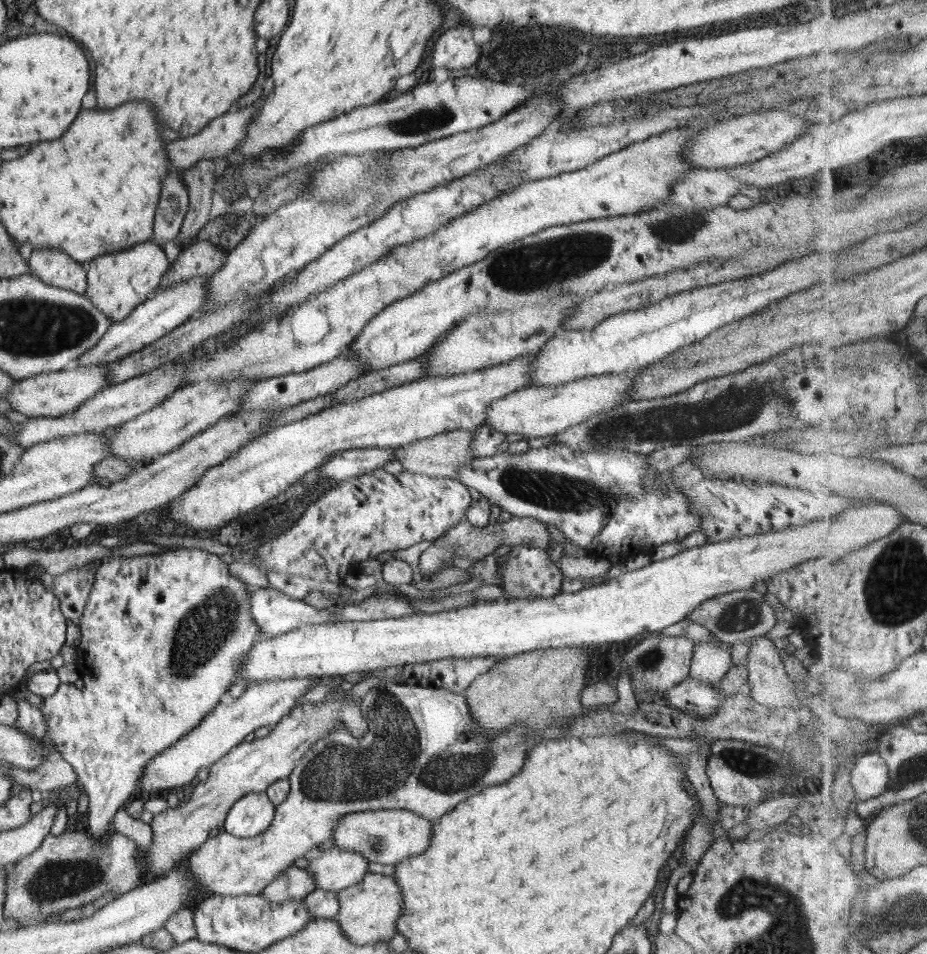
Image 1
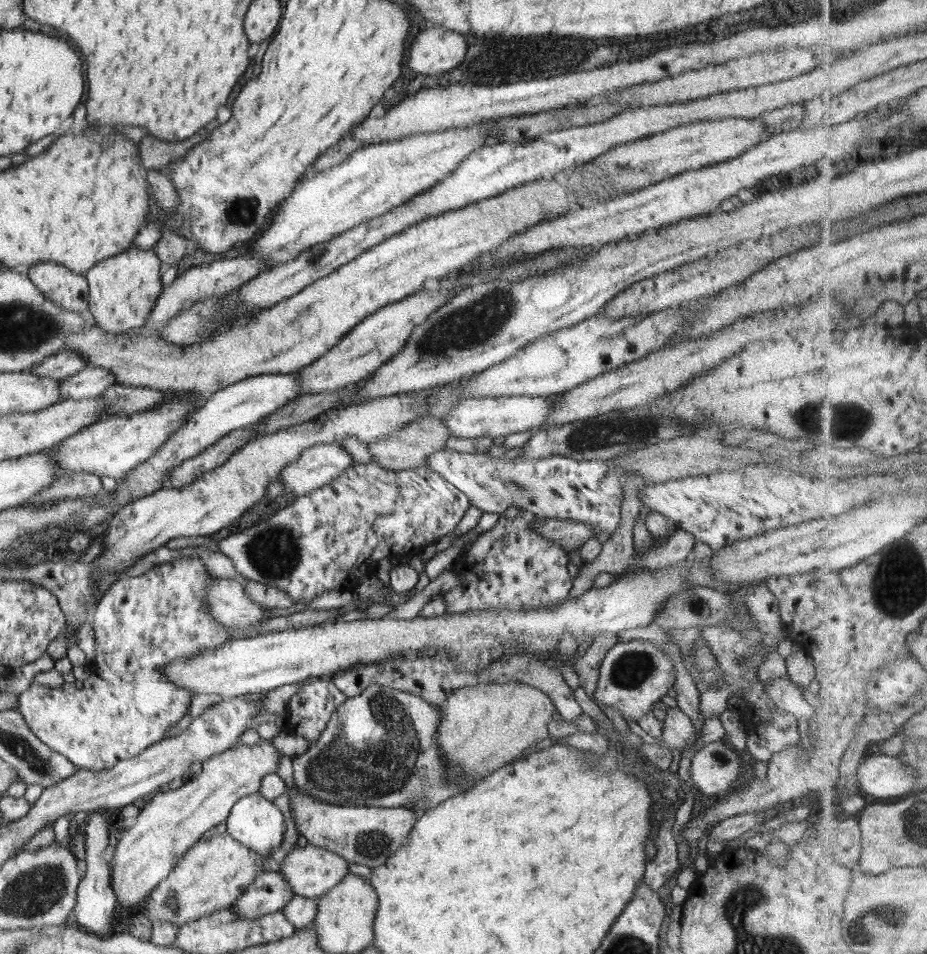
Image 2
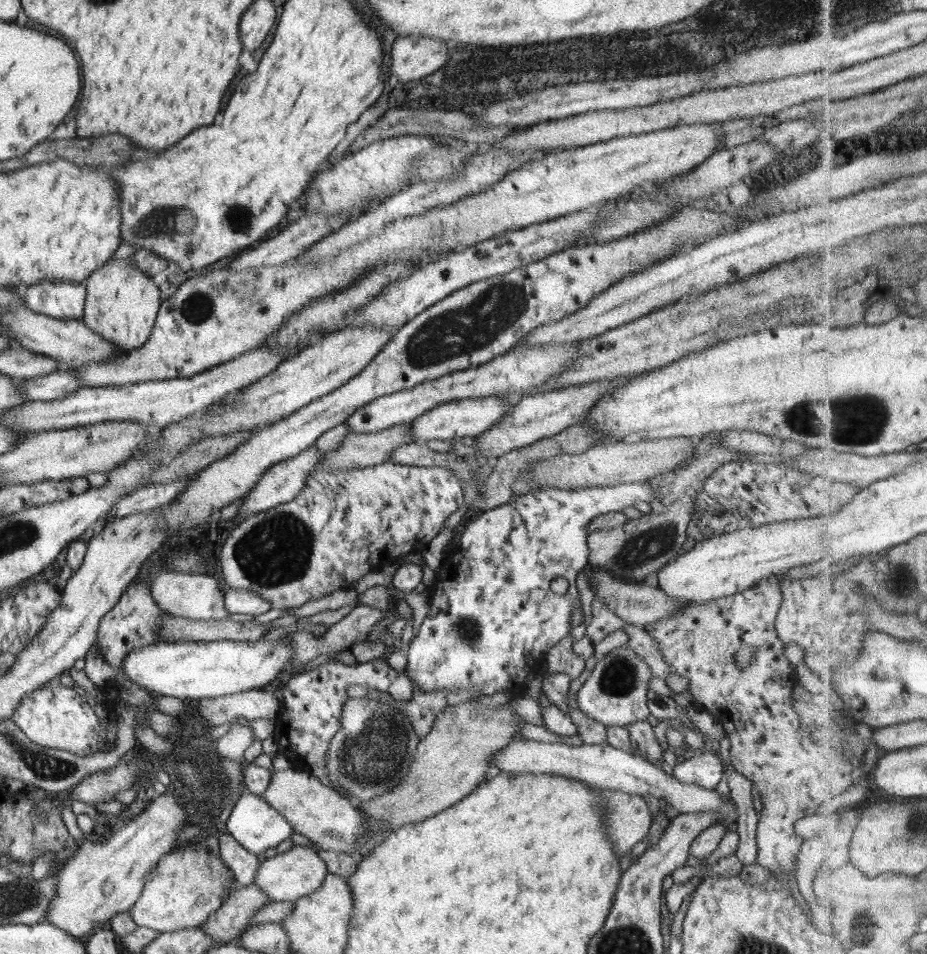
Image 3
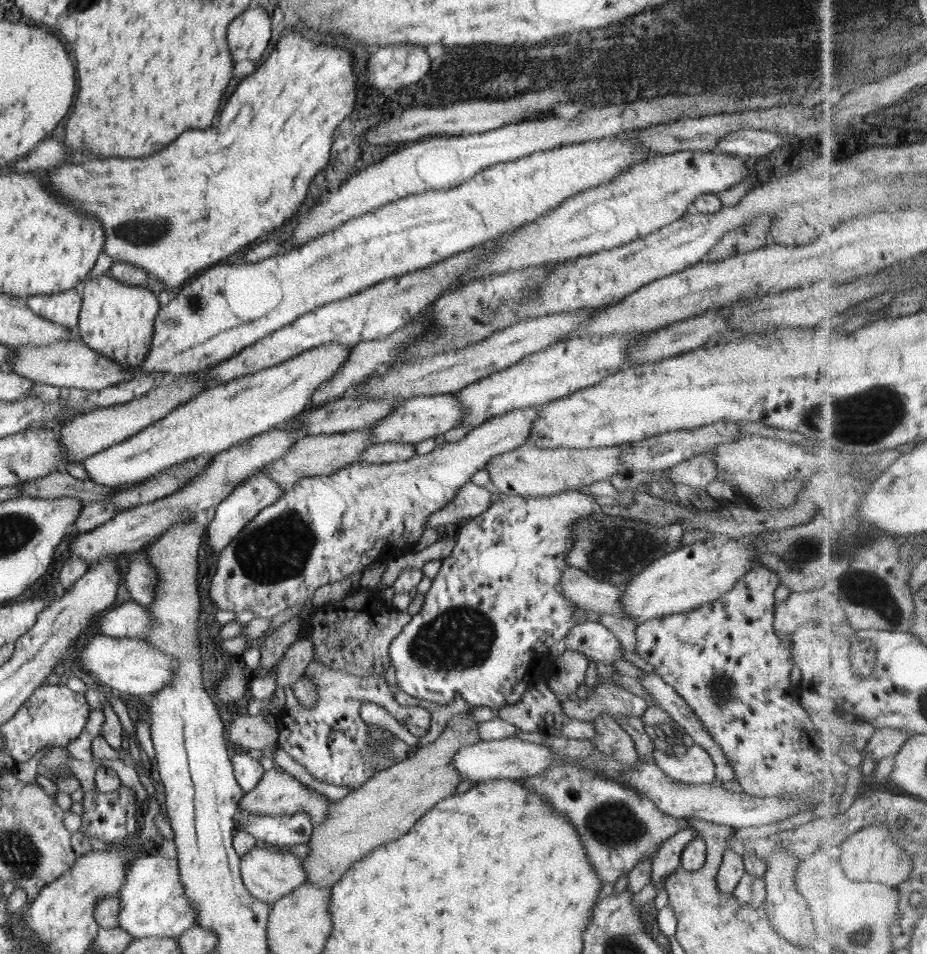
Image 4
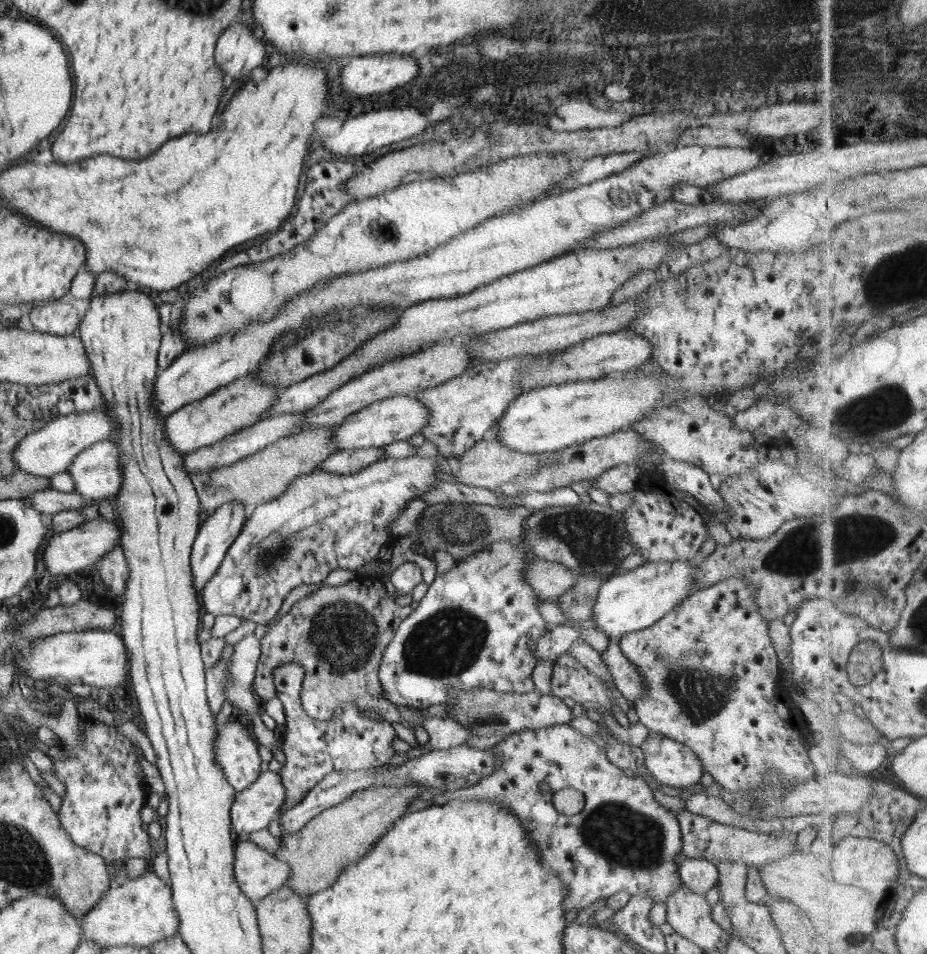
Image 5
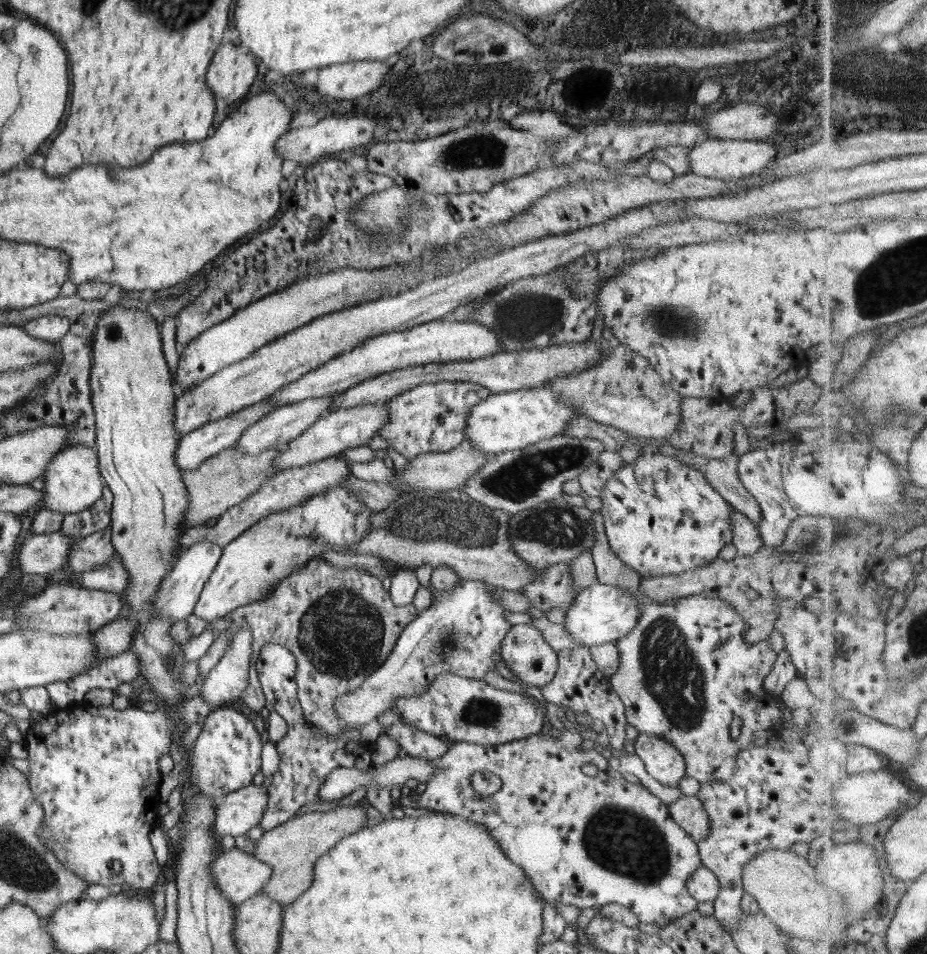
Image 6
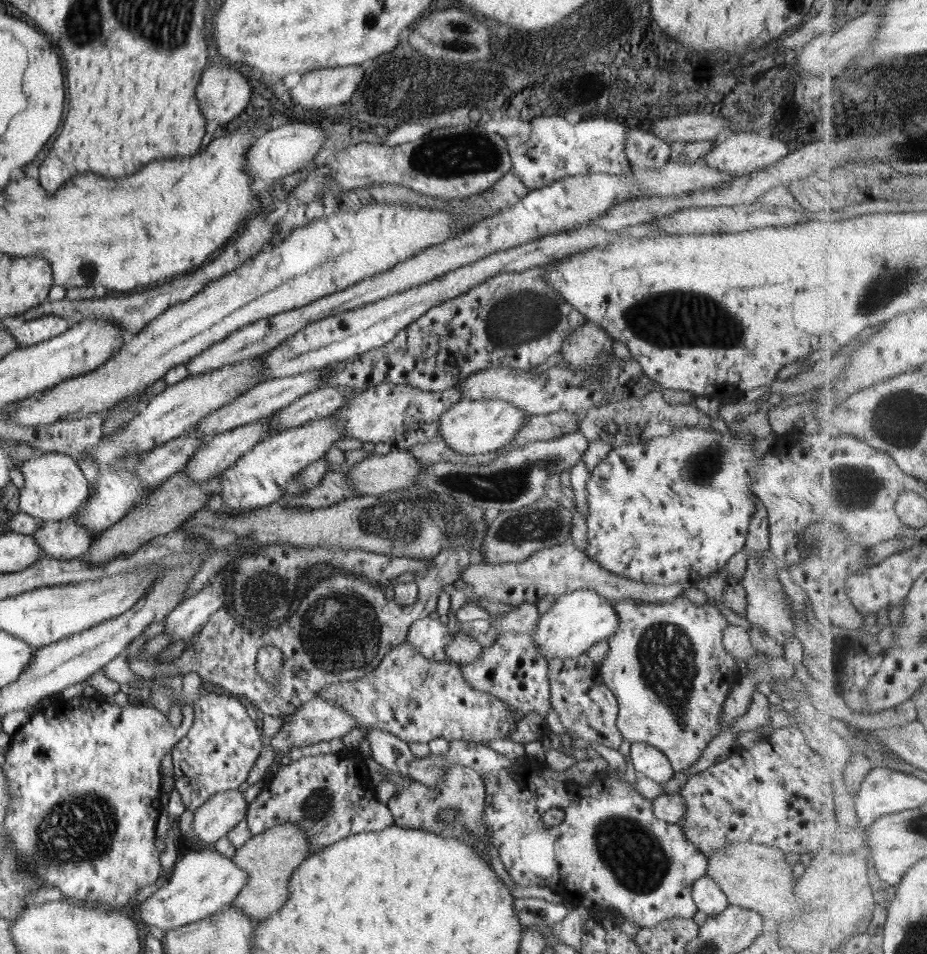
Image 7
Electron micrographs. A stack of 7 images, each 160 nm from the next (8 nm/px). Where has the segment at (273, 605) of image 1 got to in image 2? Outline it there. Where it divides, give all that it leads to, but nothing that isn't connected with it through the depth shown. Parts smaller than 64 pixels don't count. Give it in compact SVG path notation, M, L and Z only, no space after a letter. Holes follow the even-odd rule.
M220 580L220 582L216 582L214 586L210 586L210 592L208 592L208 595L207 589L208 586L206 587L206 604L209 613L215 616L216 621L229 628L250 628L251 626L255 626L255 624L261 624L263 620L270 619L268 616L269 608L252 602L250 596L248 596L248 592L246 592L246 588L244 588L242 584L238 584L236 580Z

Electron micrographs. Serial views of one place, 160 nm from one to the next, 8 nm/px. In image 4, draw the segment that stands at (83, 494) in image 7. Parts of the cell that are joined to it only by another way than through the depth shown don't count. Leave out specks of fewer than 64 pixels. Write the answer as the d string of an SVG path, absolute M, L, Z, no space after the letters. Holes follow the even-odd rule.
M328 343L278 366L246 374L176 407L164 418L142 429L134 437L98 452L82 464L99 485L114 488L134 484L174 465L198 456L214 456L241 441L262 434L308 408L312 393L330 381L346 363L352 346Z

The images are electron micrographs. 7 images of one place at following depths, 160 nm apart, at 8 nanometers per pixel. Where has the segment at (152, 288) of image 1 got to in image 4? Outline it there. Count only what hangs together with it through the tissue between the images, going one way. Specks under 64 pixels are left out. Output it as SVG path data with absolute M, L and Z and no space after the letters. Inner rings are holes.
M106 273L90 277L83 291L76 329L80 340L108 360L120 363L124 370L138 370L152 348L154 324L159 312L158 297L146 285L129 285Z

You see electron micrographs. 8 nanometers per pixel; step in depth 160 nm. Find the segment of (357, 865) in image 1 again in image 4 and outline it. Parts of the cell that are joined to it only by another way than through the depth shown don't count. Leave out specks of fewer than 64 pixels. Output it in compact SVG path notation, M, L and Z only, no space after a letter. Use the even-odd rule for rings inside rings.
M254 847L244 857L240 858L241 878L245 887L252 896L258 900L272 903L280 900L280 897L290 894L307 882L307 874L300 864L300 858L280 848Z

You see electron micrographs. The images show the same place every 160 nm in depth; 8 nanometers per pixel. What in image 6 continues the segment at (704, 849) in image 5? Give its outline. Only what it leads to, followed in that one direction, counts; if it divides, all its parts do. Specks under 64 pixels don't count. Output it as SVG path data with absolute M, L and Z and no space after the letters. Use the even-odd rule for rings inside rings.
M684 796L666 806L671 820L675 821L695 842L704 840L710 833L708 814L698 798Z

